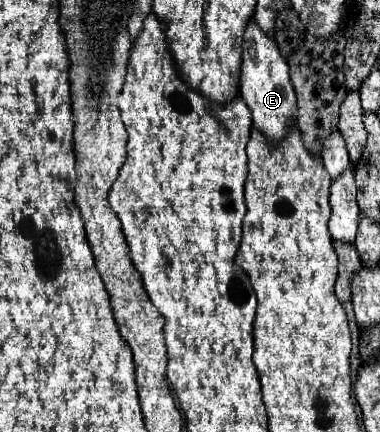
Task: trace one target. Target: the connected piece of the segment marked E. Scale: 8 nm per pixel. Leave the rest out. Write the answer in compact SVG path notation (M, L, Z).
M250 19L246 31L244 31L244 43L242 43L242 67L240 67L240 97L248 103L254 119L254 127L260 129L266 139L280 141L282 135L286 135L290 123L294 123L296 117L296 97L288 75L290 67L286 59L280 55L276 41L266 35L254 19Z

